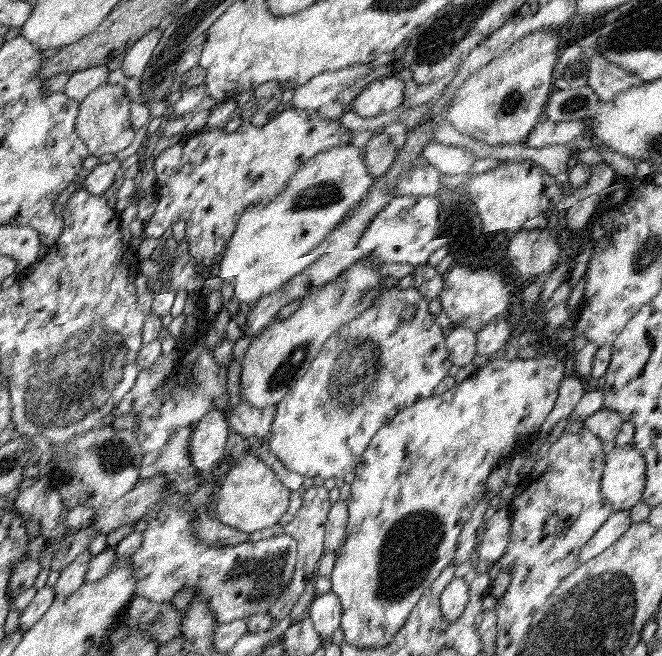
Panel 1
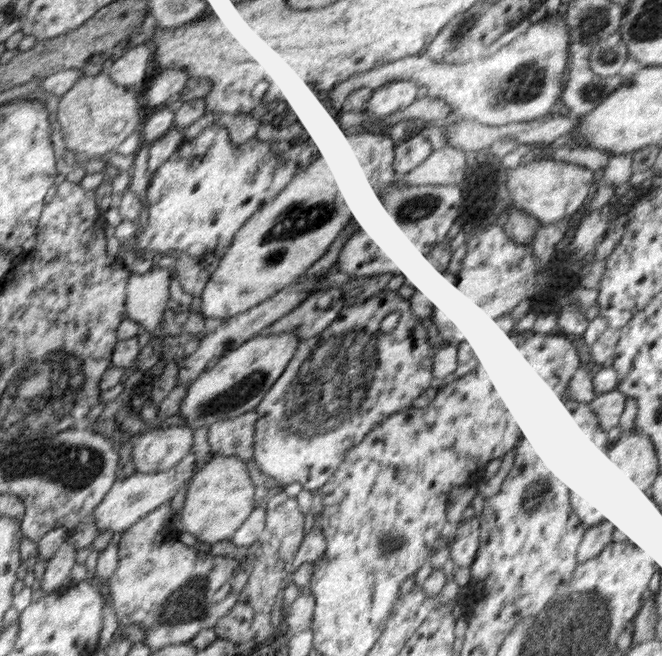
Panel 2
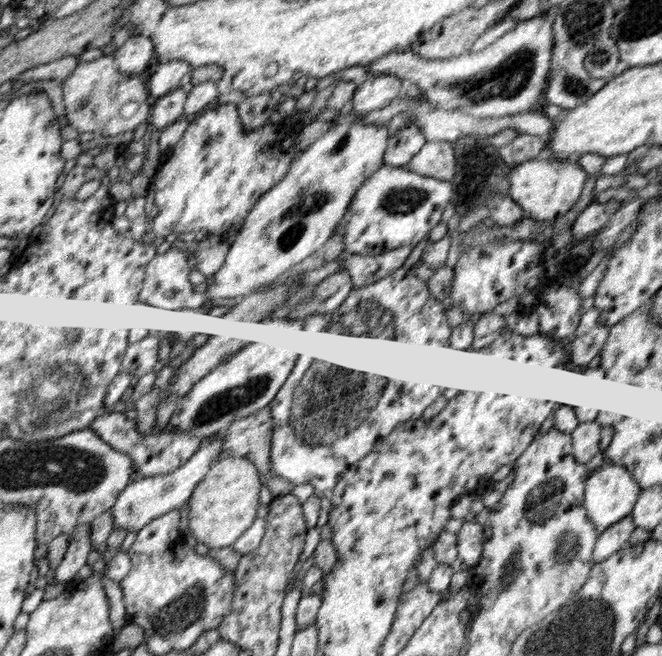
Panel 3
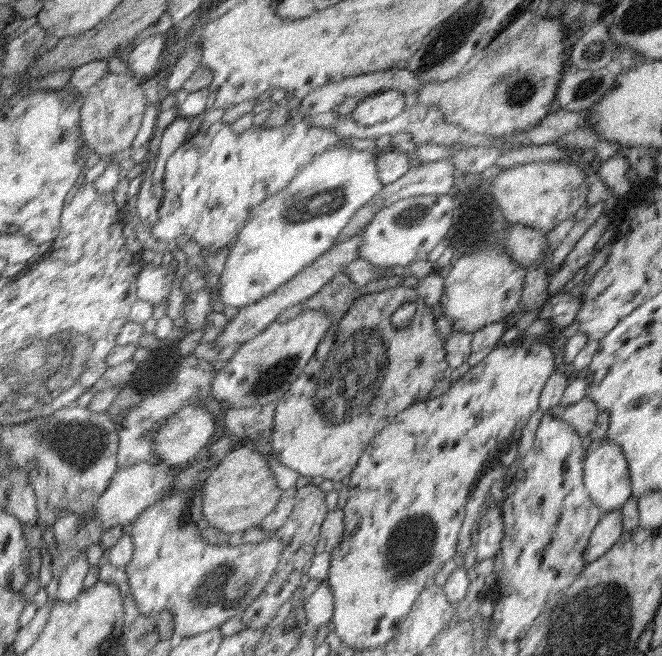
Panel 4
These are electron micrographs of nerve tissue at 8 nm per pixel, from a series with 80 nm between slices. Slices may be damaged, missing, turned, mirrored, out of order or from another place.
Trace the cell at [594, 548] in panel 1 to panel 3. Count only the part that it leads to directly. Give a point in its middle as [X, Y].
[616, 537]

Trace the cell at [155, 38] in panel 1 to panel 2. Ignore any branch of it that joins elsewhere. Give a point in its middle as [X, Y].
[133, 68]

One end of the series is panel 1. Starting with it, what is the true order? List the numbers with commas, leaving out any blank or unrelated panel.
1, 4, 2, 3

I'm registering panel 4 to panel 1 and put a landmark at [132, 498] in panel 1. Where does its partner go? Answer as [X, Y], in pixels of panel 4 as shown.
[113, 496]

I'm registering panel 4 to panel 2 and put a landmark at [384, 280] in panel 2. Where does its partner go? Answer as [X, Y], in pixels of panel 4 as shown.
[395, 273]

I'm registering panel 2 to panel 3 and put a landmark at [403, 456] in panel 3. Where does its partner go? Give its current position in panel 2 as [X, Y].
[396, 449]

